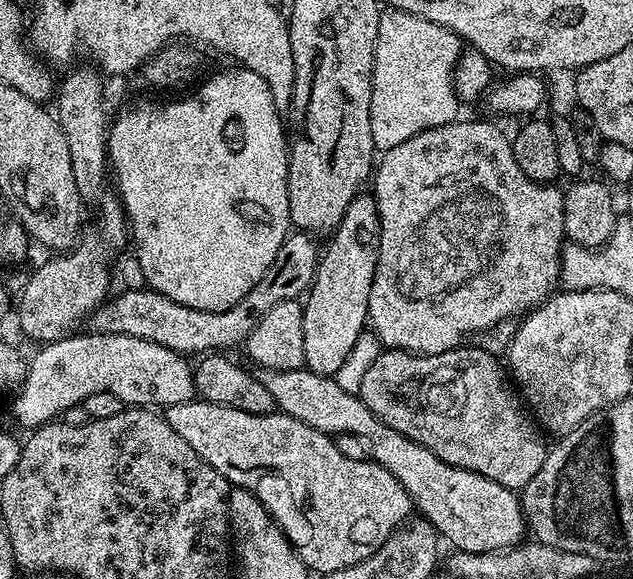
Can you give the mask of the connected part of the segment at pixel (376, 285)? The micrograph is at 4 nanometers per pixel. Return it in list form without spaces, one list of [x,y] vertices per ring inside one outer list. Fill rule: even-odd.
[[[456,120],[447,122],[444,126],[433,126],[428,130],[417,132],[415,136],[409,136],[405,140],[382,151],[383,159],[375,170],[375,190],[373,197],[383,216],[383,258],[375,262],[373,280],[369,288],[369,304],[367,305],[367,322],[375,337],[384,347],[397,350],[409,350],[417,354],[440,354],[447,350],[447,342],[459,334],[459,330],[471,330],[471,326],[486,326],[490,331],[497,327],[498,322],[507,320],[507,310],[515,310],[515,306],[523,306],[523,302],[531,302],[531,298],[538,298],[543,302],[539,294],[547,289],[547,282],[557,282],[561,266],[534,266],[531,262],[527,266],[509,266],[509,202],[517,200],[549,200],[549,204],[555,208],[555,200],[563,198],[560,187],[555,184],[544,184],[529,180],[517,168],[517,162],[511,155],[511,143],[508,135],[503,135],[491,122],[462,122]],[[451,234],[463,234],[463,238],[455,238],[455,254],[471,254],[471,258],[447,258],[451,250],[443,250],[443,246],[451,246]]]

